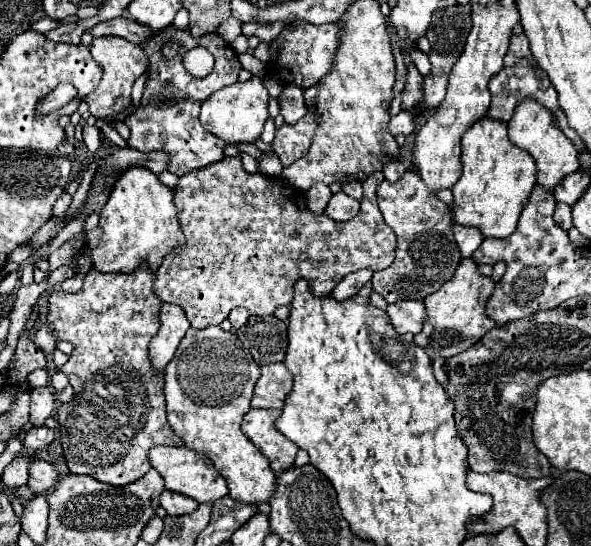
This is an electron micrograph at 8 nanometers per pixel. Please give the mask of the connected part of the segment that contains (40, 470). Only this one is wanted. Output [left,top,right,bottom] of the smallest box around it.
[28,459,60,493]

